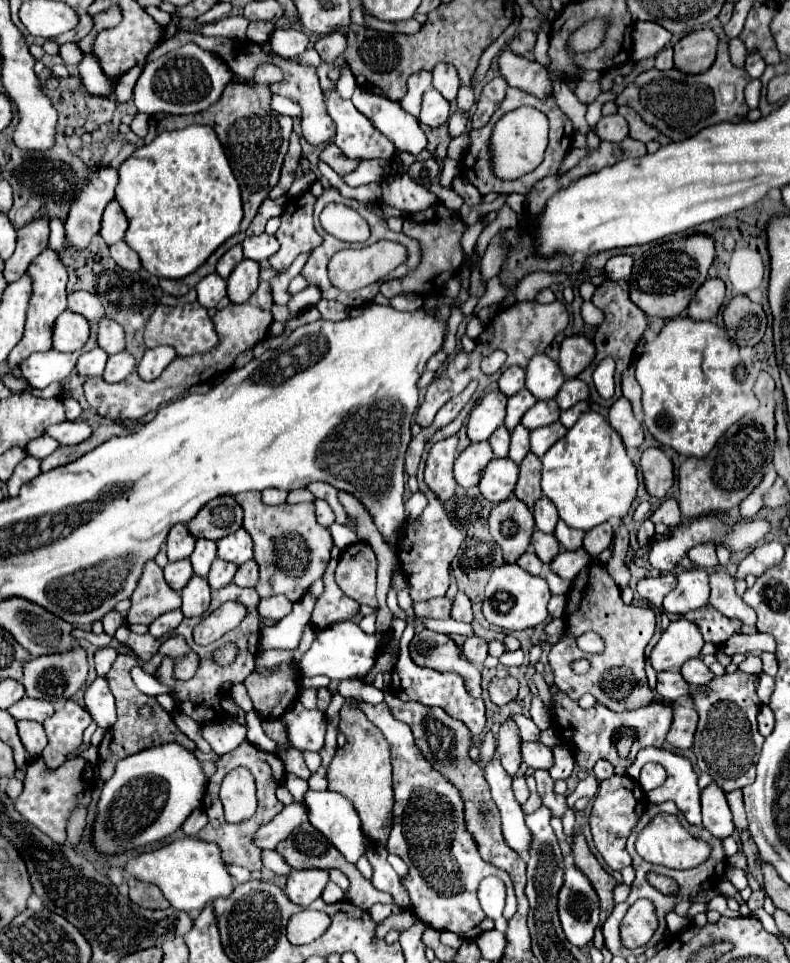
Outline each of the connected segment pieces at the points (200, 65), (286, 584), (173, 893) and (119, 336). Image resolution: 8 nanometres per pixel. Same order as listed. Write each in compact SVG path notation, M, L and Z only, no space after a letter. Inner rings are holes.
M189 43L175 51L165 53L159 59L149 61L143 67L143 71L135 83L135 89L133 89L133 103L139 113L147 113L147 115L199 113L221 97L223 87L231 79L233 79L233 73L217 55Z
M259 491L239 493L235 497L245 511L243 527L249 531L255 543L255 561L259 565L259 583L257 593L265 597L285 595L291 601L299 601L311 583L323 577L325 565L329 563L329 551L333 547L333 537L329 529L321 527L315 519L313 503L281 503L265 505Z
M183 837L155 851L141 853L139 857L127 863L127 871L135 875L137 879L157 885L163 891L165 899L175 909L181 909L181 911L203 909L207 903L215 901L217 897L229 897L235 889L233 877L227 873L219 845L193 839L193 837Z
M101 319L99 321L99 333L97 333L97 345L107 353L119 353L125 349L125 333L123 327L113 319Z

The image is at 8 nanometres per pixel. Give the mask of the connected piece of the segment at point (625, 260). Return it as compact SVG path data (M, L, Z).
M615 255L607 261L605 273L609 279L629 279L633 267L633 257L631 255Z

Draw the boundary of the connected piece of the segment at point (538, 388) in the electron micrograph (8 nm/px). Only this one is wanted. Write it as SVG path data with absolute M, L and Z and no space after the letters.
M545 353L535 355L527 365L527 389L537 399L553 399L559 393L563 381L565 377L559 365Z

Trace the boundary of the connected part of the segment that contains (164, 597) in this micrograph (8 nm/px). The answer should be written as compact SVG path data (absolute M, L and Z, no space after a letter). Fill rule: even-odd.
M147 561L139 577L137 589L131 595L131 609L127 613L127 623L145 623L149 625L163 611L181 607L181 595L173 591L165 579L163 569L155 561Z

